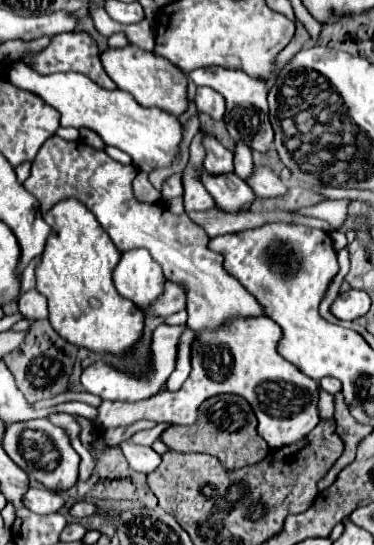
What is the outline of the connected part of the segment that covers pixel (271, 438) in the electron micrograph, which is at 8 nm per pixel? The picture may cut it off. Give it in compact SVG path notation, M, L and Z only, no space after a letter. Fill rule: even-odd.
M265 316L257 318L229 318L217 330L199 330L191 344L191 374L177 392L163 390L139 402L107 402L97 406L93 426L97 434L109 428L131 426L143 418L169 424L191 424L205 398L213 394L239 394L243 396L255 416L257 432L271 448L281 448L303 440L319 422L317 388L319 384L305 376L297 366L277 354L281 328Z

